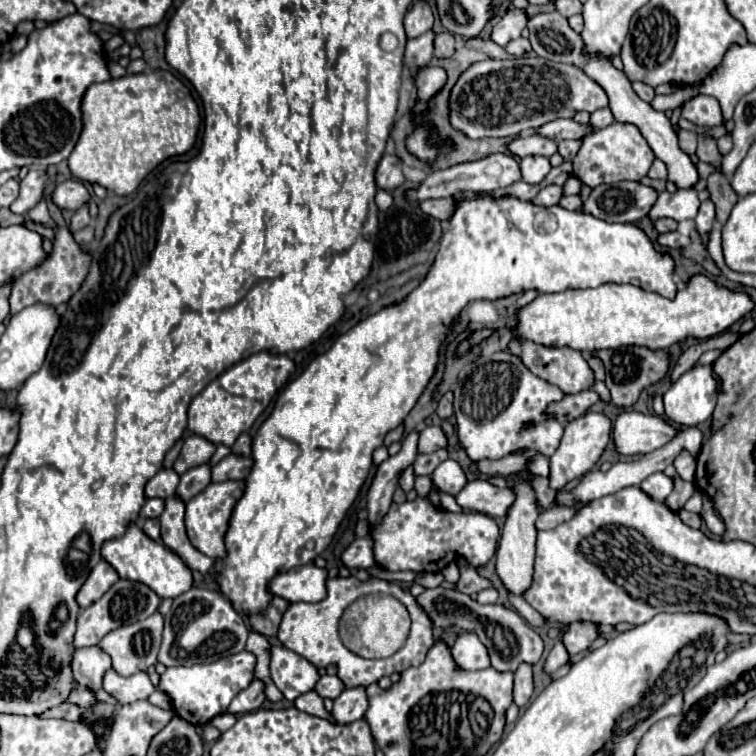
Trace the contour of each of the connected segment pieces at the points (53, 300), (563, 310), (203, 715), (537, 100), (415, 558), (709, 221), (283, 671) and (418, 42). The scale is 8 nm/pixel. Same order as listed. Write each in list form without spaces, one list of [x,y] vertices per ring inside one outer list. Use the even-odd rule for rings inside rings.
[[[41,201],[35,209],[29,211],[29,217],[37,223],[41,223],[43,227],[49,227],[55,231],[55,243],[53,243],[53,251],[51,255],[39,263],[37,267],[33,267],[29,273],[23,273],[15,285],[13,285],[13,293],[11,293],[11,315],[19,313],[21,309],[33,305],[33,303],[47,303],[47,305],[61,305],[65,303],[67,299],[71,299],[71,295],[75,291],[79,291],[79,287],[83,285],[83,279],[87,277],[89,273],[89,265],[91,265],[91,253],[89,251],[83,251],[83,247],[79,247],[79,243],[75,243],[71,231],[67,227],[59,227],[47,207],[45,207],[45,201]]]
[[[693,275],[685,287],[681,287],[675,299],[665,299],[659,293],[643,291],[635,285],[619,285],[619,283],[605,283],[595,289],[567,289],[561,293],[543,293],[533,303],[519,311],[519,325],[517,337],[529,339],[547,347],[571,347],[577,351],[597,351],[597,349],[619,349],[623,345],[637,345],[655,349],[669,349],[675,343],[685,339],[711,339],[727,329],[733,323],[741,321],[755,309],[753,299],[743,291],[731,291],[723,285],[717,285],[707,275]]]
[[[241,651],[237,655],[223,657],[215,663],[199,663],[191,667],[169,667],[161,675],[161,691],[165,691],[171,697],[171,703],[175,707],[175,713],[193,723],[193,725],[205,725],[213,717],[227,711],[231,699],[235,693],[247,689],[251,685],[251,679],[255,679],[255,655],[249,651]]]
[[[527,57],[527,59],[487,59],[481,63],[471,65],[455,83],[449,99],[451,107],[451,125],[461,129],[471,139],[483,139],[483,137],[495,137],[495,139],[507,139],[515,137],[529,129],[539,129],[543,123],[551,123],[555,119],[571,119],[575,111],[597,111],[601,107],[607,107],[609,99],[603,87],[599,87],[591,77],[587,77],[579,67],[565,65],[565,63],[553,63],[543,57]]]
[[[417,497],[401,505],[393,503],[379,527],[373,527],[371,535],[375,535],[373,555],[379,567],[385,567],[387,571],[439,573],[459,557],[465,557],[471,565],[485,565],[495,555],[499,525],[489,515],[451,513],[435,509],[425,497]]]
[[[711,199],[703,201],[701,203],[701,209],[699,209],[699,215],[695,217],[695,227],[701,235],[701,243],[707,247],[709,245],[709,235],[711,235],[711,229],[713,229],[713,223],[715,223],[715,205]]]
[[[281,645],[269,647],[269,657],[271,679],[289,703],[315,689],[319,671],[313,663],[307,663],[307,659],[295,655],[295,651],[287,651],[287,647]]]
[[[427,31],[415,39],[407,39],[405,67],[411,73],[415,73],[423,65],[429,65],[429,61],[433,59],[433,39],[435,39],[435,31]]]

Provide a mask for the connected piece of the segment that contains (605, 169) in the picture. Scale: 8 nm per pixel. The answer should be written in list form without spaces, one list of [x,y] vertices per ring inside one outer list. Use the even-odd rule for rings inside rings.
[[[613,123],[605,129],[595,131],[593,135],[583,139],[579,153],[573,159],[573,175],[581,179],[583,185],[597,187],[603,183],[617,183],[617,181],[639,181],[647,175],[655,155],[639,129],[631,123]]]

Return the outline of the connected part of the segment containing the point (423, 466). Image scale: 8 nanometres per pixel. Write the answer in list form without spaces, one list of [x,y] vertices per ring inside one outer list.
[[[437,449],[437,451],[429,453],[429,455],[419,453],[417,459],[415,459],[415,463],[413,463],[415,475],[431,475],[433,469],[435,469],[441,461],[445,461],[445,459],[447,459],[447,449]]]

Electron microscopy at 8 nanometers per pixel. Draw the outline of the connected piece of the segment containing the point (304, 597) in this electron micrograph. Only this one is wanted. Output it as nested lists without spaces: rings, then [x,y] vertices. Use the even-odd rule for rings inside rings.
[[[313,563],[299,565],[285,573],[275,575],[267,583],[267,591],[271,595],[283,597],[289,603],[299,603],[299,601],[317,603],[317,601],[325,599],[325,595],[327,595],[325,579],[327,579],[325,569],[321,569]]]

